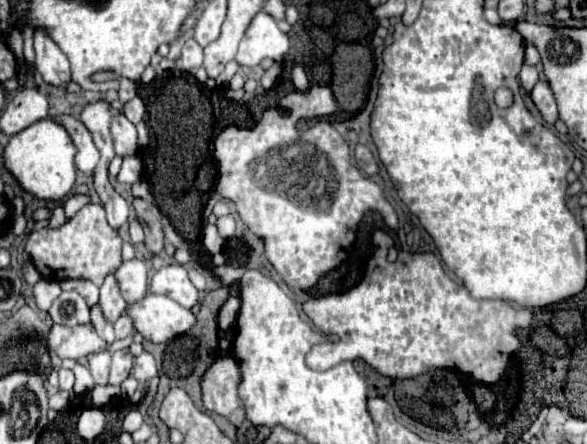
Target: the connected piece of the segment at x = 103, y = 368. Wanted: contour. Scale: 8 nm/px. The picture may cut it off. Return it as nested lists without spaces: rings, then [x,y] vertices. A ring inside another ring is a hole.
[[[100,351],[100,353],[90,355],[88,365],[90,365],[90,373],[96,379],[96,383],[106,385],[108,373],[110,373],[110,351]]]

